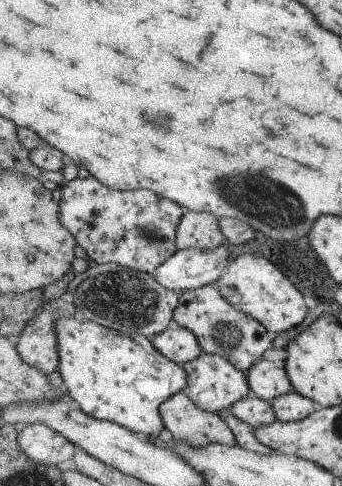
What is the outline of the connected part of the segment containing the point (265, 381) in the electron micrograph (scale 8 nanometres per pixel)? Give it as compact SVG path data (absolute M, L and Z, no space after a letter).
M261 359L248 370L249 387L259 399L272 402L285 393L291 391L291 383L287 379L283 361L265 361Z

